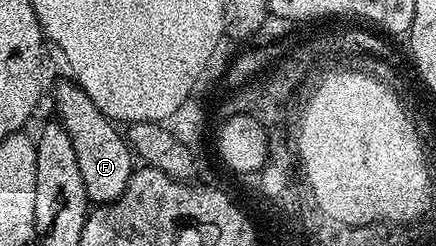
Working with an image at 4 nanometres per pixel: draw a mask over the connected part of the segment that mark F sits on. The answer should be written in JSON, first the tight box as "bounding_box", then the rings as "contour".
{"bounding_box":[52,81,134,205],"contour":[[[75,81],[58,84],[52,91],[52,99],[56,102],[57,113],[60,114],[58,116],[60,126],[66,129],[70,141],[74,141],[78,169],[82,172],[82,185],[89,200],[99,205],[112,203],[118,197],[122,197],[134,170],[134,152],[129,147],[121,128],[100,112],[98,105],[90,101],[90,97]]]}

